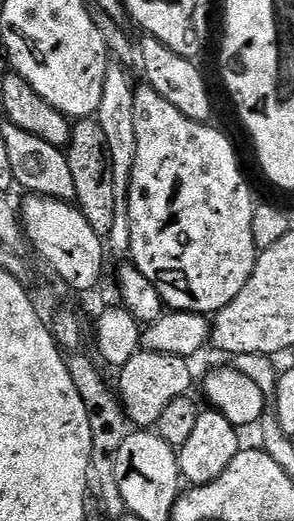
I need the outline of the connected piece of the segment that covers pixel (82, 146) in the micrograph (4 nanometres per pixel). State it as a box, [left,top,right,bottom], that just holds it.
[65,118,116,237]

